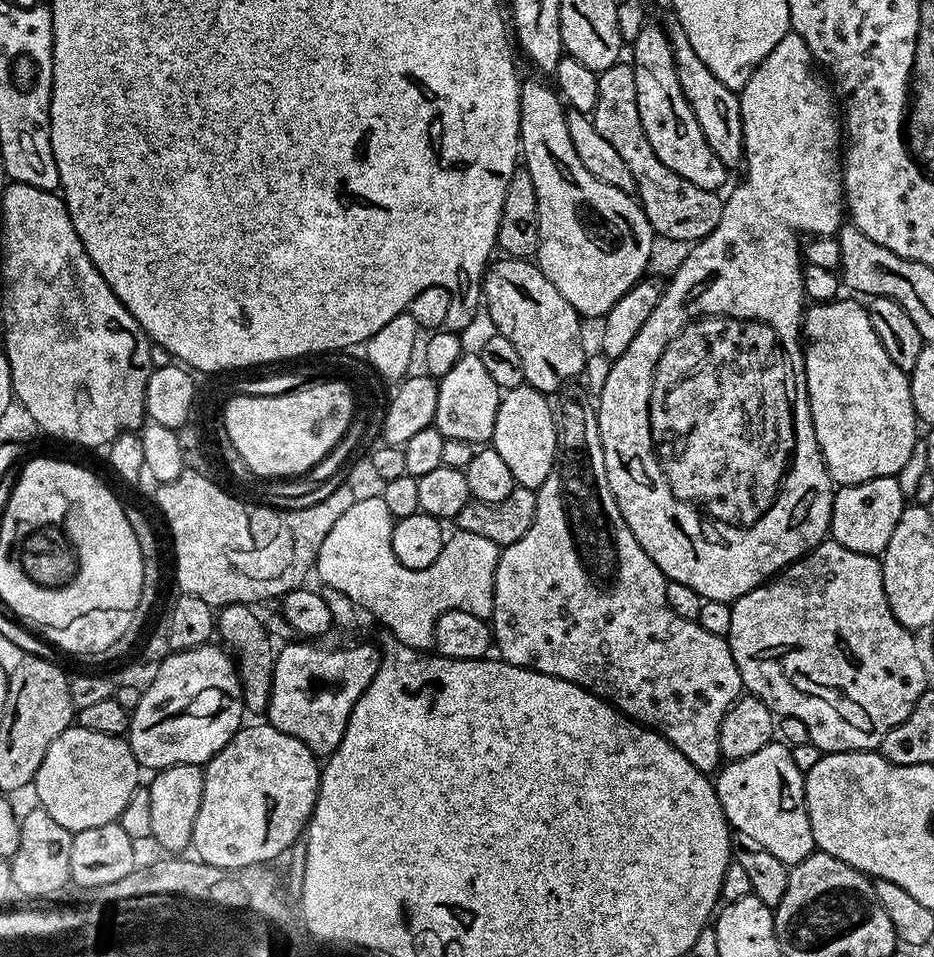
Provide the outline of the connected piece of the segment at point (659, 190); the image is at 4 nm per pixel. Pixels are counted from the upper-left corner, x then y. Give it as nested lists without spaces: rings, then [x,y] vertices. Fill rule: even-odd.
[[[618,62],[597,75],[597,104],[591,112],[591,117],[598,134],[602,134],[602,138],[606,138],[606,142],[610,142],[610,146],[614,146],[614,150],[618,150],[622,162],[626,162],[636,183],[635,195],[657,237],[665,236],[668,240],[699,242],[705,240],[715,230],[722,218],[724,200],[716,192],[702,190],[702,186],[694,186],[694,182],[686,182],[686,178],[674,174],[674,170],[670,170],[670,166],[666,166],[652,153],[650,138],[646,138],[646,134],[642,130],[642,118],[638,114],[638,90],[634,86],[634,70],[631,63]]]

